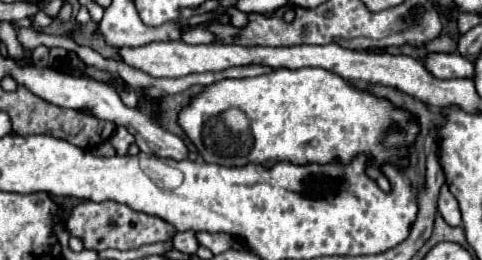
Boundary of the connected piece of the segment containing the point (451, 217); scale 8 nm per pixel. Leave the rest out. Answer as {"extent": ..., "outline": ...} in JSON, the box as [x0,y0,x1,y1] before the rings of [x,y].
{"extent":[439,183,461,225],"outline":[[[447,183],[441,187],[441,193],[439,193],[439,213],[443,215],[443,219],[445,219],[449,225],[461,225],[459,203],[457,203],[457,199],[451,195]]]}

